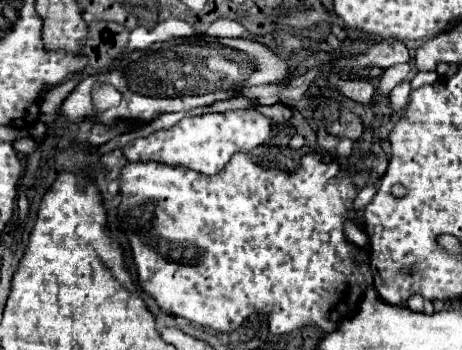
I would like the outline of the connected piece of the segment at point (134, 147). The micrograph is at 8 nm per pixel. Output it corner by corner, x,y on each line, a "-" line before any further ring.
228,110
228,112
208,112
200,116
184,116
176,126
168,130
158,130
150,136
136,138
132,144
124,146
122,152
128,162
148,162
156,160
162,164
180,164
204,174
220,172
226,162
236,152
250,152
272,138
272,120
248,110

